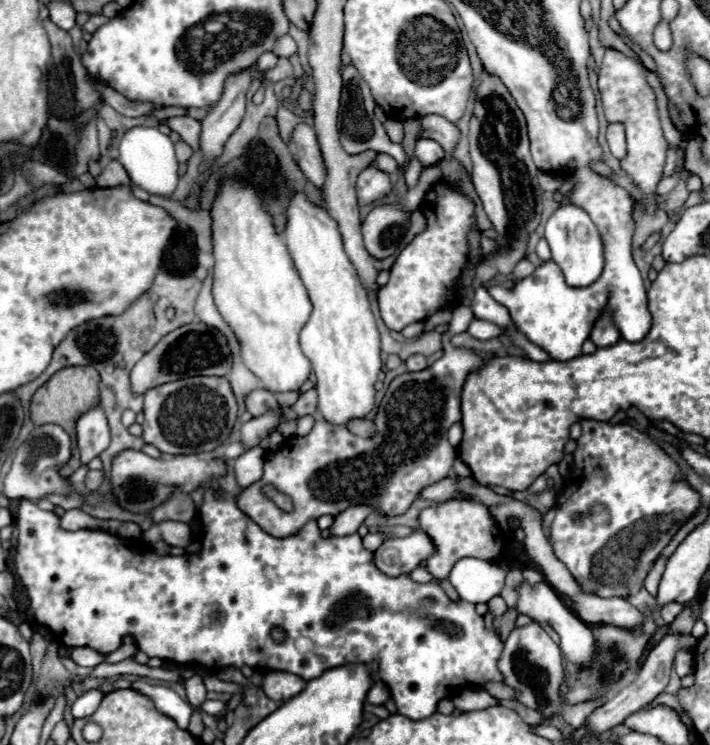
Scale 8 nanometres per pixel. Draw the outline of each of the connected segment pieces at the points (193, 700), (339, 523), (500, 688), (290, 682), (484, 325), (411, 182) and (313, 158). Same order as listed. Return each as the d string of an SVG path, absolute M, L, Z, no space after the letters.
M192 675L190 679L184 681L184 687L186 687L186 695L188 695L190 705L194 705L194 707L202 705L202 701L206 699L206 687L202 683L202 677L200 675Z
M350 505L348 509L344 509L334 525L330 527L330 533L332 535L352 535L358 531L358 527L362 525L362 521L372 513L374 509L368 507L368 505Z
M488 683L486 685L486 691L490 695L494 695L494 697L498 697L500 701L512 697L512 689L508 689L508 685L504 685L504 683Z
M270 671L264 675L262 689L264 693L274 701L284 701L294 695L298 695L306 687L306 681L302 677L296 677L286 671Z
M474 319L468 327L468 333L476 339L492 339L492 337L498 337L500 335L500 327L490 323L490 321L484 321L484 319Z
M412 157L412 163L408 165L408 169L406 169L406 183L408 183L408 187L414 187L416 183L418 183L418 177L420 177L420 173L422 173L422 165L420 165L420 161L416 159L416 157Z
M298 123L292 131L292 141L290 141L292 155L300 167L300 171L316 185L322 187L326 179L326 169L320 153L320 145L316 139L316 131L308 123Z

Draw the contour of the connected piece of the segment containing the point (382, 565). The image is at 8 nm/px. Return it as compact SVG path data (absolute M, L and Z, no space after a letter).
M418 529L408 537L384 541L374 551L374 563L382 573L390 577L398 577L410 573L420 563L424 563L432 555L432 549L436 549L432 545L432 539Z

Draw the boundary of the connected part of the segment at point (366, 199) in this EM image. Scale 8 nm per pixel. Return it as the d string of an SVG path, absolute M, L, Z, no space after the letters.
M366 167L358 173L356 179L356 195L358 195L358 205L368 205L376 199L386 197L392 191L390 177L380 171L378 167Z

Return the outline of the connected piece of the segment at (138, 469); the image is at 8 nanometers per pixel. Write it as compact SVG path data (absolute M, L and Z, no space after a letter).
M126 449L118 453L112 461L110 483L112 483L112 495L120 507L132 513L146 515L154 511L160 503L164 503L170 497L174 487L182 489L184 493L190 493L204 481L224 473L226 473L226 463L210 455L176 455L176 457L152 459L142 451Z

